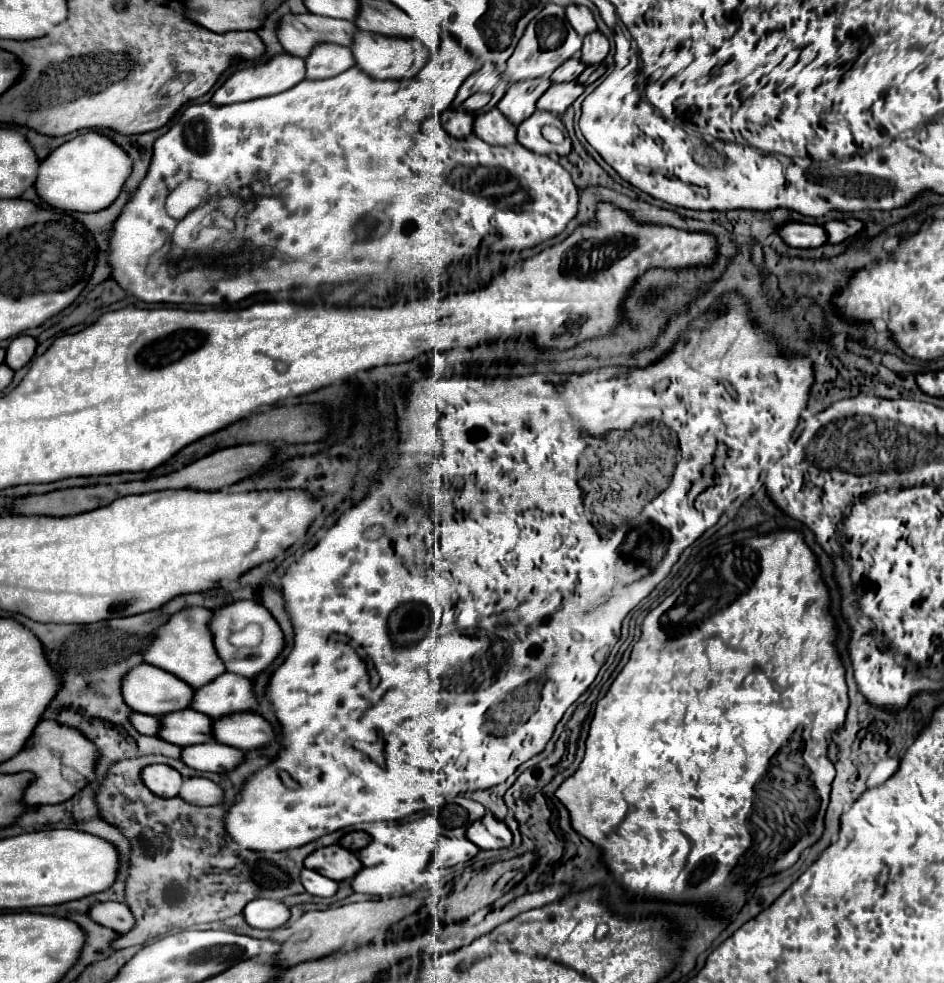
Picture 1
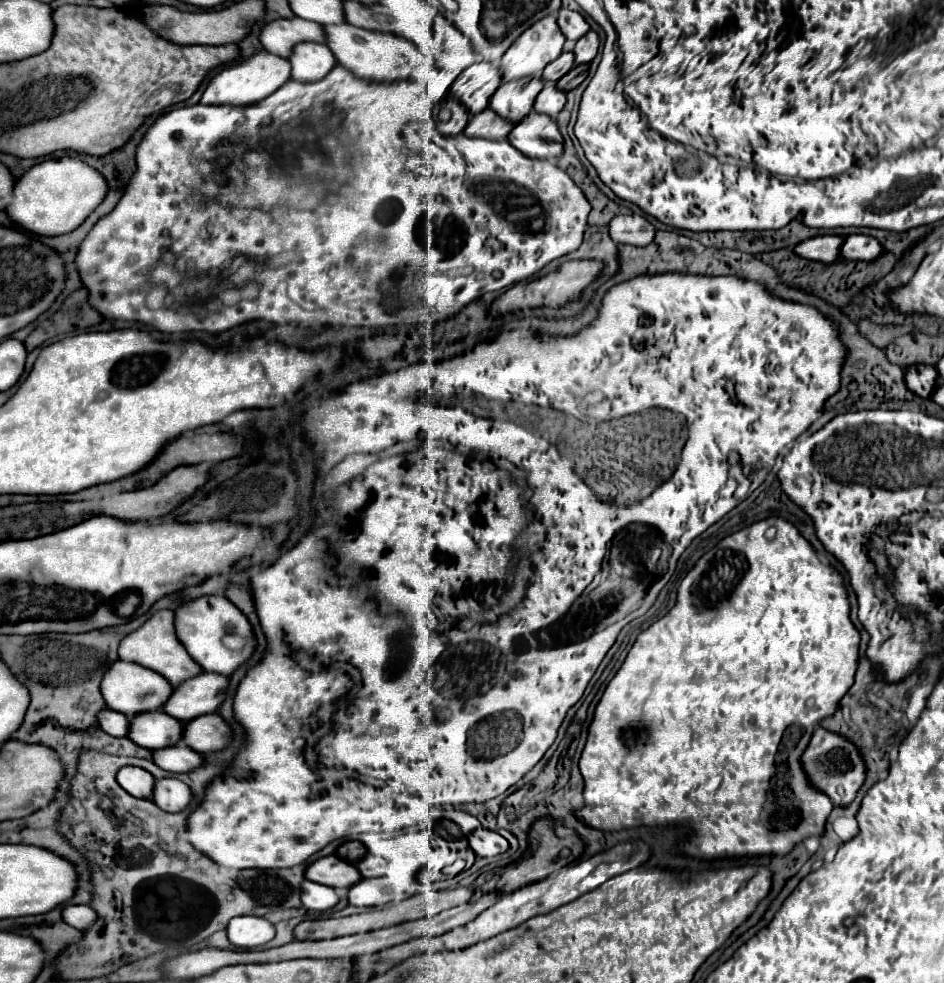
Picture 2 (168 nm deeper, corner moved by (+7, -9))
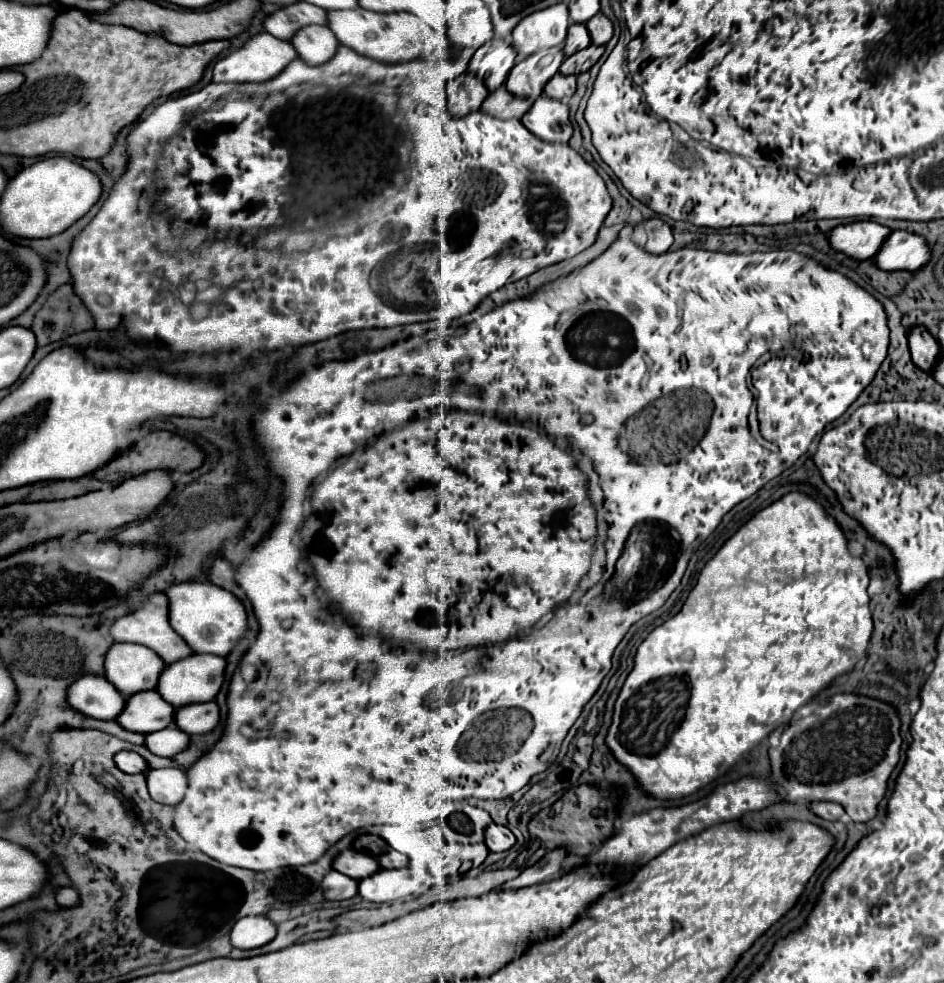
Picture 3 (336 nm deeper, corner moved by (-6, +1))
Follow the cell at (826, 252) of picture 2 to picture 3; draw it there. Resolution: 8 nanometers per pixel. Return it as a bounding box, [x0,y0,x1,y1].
[829,222,891,260]

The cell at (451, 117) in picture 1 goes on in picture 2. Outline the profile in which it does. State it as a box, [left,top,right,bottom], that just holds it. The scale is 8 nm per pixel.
[434,98,470,136]

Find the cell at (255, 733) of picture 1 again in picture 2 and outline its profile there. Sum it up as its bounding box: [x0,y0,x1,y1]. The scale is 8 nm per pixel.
[182,712,230,754]

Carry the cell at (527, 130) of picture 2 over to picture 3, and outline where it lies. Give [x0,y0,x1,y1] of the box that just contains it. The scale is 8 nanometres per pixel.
[521,98,573,144]

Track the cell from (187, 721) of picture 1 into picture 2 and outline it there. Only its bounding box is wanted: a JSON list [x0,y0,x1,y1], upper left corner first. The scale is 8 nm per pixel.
[128,712,182,750]

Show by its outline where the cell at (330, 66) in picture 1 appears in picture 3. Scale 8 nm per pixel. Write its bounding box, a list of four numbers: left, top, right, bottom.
[291,26,339,66]

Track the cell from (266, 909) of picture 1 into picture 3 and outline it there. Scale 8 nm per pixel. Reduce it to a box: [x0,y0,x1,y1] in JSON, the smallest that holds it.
[229,916,277,950]

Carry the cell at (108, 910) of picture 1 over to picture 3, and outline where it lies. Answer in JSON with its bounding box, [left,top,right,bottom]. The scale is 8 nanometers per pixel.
[57,888,81,908]

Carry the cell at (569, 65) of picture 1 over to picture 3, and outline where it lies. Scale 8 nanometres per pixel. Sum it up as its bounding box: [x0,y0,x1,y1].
[563,24,591,58]

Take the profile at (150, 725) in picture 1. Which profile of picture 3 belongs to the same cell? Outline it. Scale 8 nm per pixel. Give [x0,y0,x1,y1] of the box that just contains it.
[67,674,125,720]

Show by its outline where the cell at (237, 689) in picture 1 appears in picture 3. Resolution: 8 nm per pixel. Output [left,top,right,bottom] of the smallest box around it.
[159,654,225,708]

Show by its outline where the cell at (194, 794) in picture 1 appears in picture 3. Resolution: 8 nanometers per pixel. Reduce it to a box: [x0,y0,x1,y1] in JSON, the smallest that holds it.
[147,768,187,804]

